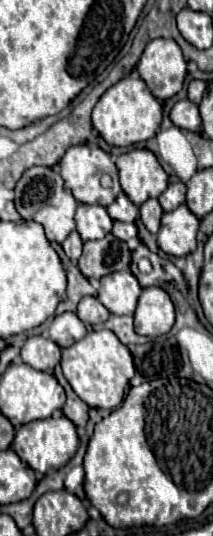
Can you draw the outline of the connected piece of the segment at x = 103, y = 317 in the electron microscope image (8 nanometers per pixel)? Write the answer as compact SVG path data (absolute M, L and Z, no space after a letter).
M83 297L83 299L79 301L77 315L79 315L79 319L85 321L85 323L99 325L99 323L105 323L111 313L107 311L107 307L105 307L97 297Z

